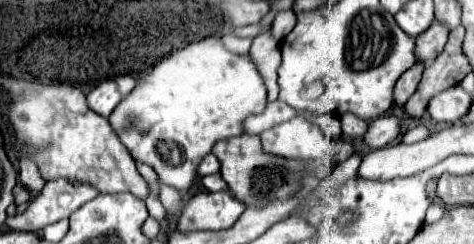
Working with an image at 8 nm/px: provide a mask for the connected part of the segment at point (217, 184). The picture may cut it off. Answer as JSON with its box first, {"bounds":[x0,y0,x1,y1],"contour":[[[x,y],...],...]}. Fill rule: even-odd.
{"bounds":[203,174,227,192],"contour":[[[221,174],[205,176],[205,178],[203,178],[203,186],[205,186],[207,190],[215,190],[215,192],[219,192],[219,190],[227,190],[227,184],[223,184]]]}

